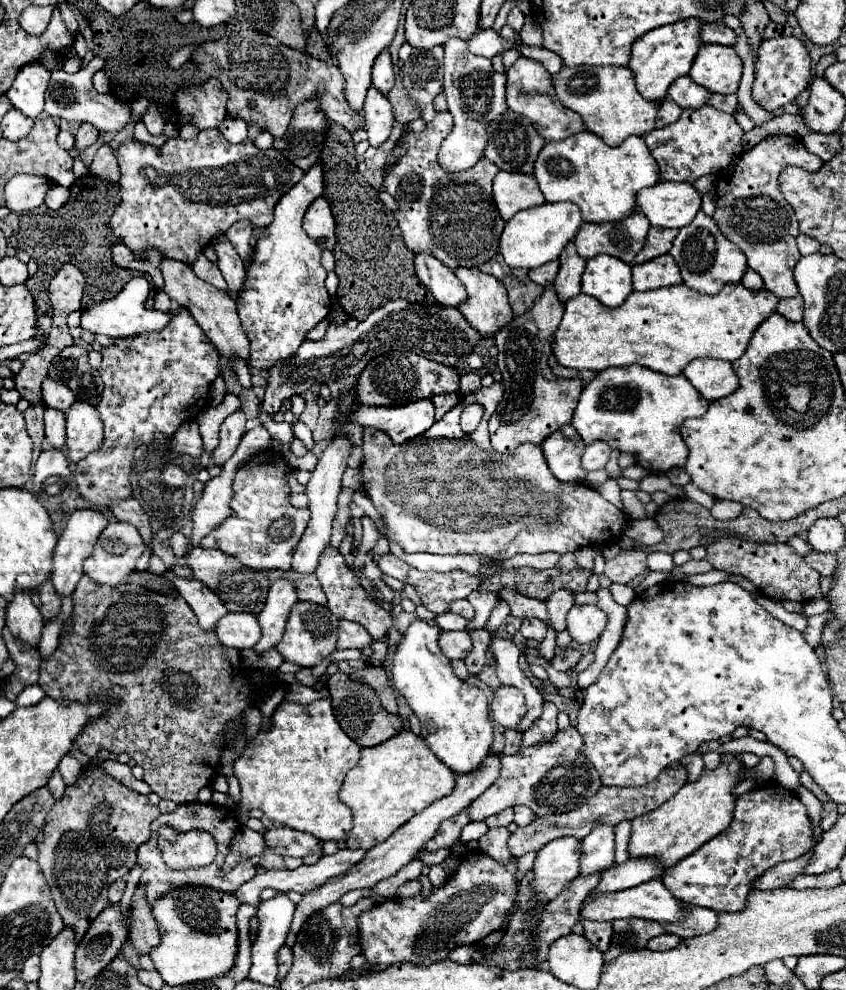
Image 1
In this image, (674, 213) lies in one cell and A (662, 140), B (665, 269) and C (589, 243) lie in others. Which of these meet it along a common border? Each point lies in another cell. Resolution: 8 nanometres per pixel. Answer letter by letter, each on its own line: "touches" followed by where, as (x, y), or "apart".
A: touches (677, 182)
B: apart
C: touches (645, 216)

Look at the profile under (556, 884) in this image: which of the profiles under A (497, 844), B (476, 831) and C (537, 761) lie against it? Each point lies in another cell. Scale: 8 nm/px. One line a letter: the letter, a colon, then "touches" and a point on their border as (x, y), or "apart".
A: apart
B: apart
C: apart

